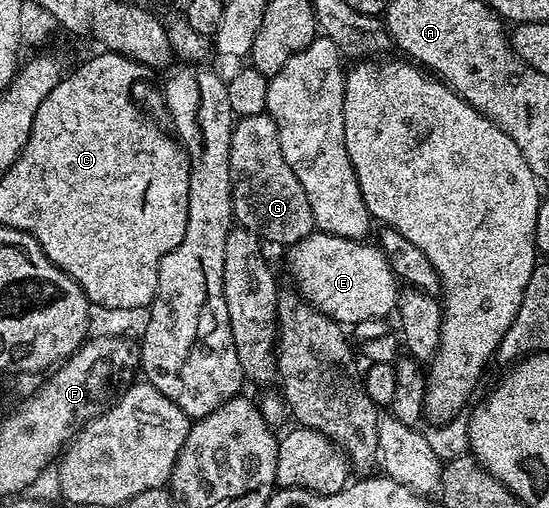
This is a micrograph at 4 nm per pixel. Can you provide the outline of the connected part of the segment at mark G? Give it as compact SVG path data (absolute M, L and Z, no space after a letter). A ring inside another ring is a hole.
M269 113L237 118L231 135L231 183L233 185L234 221L241 228L254 232L263 242L271 241L274 245L289 247L295 245L302 237L315 232L312 207L308 203L308 195L304 195L304 187L300 187L300 179L292 175L292 167L284 159L284 151L280 147L278 128Z

